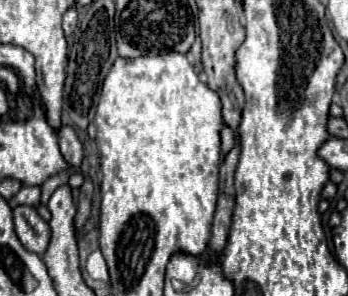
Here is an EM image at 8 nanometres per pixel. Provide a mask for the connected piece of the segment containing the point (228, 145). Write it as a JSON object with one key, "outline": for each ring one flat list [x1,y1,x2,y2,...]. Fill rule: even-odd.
{"outline":[[223,125,220,133,221,155,227,155,235,147,235,131,229,125]]}

